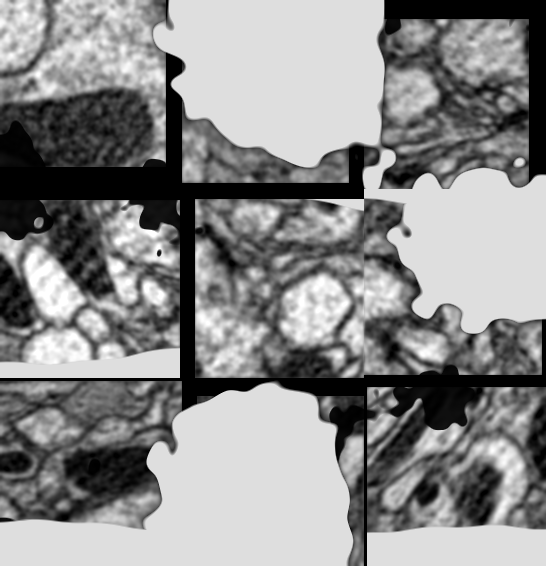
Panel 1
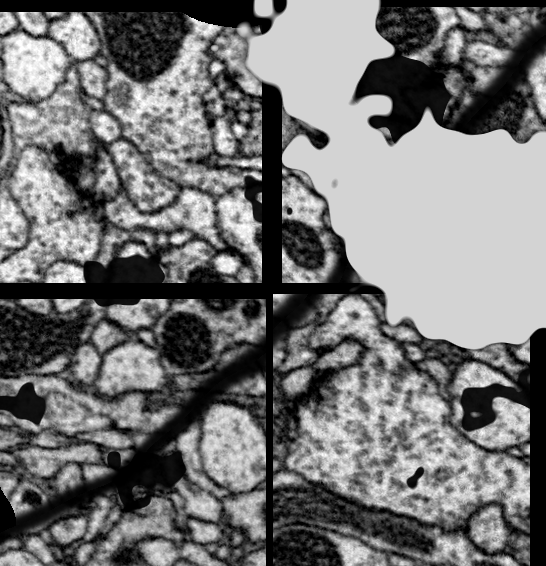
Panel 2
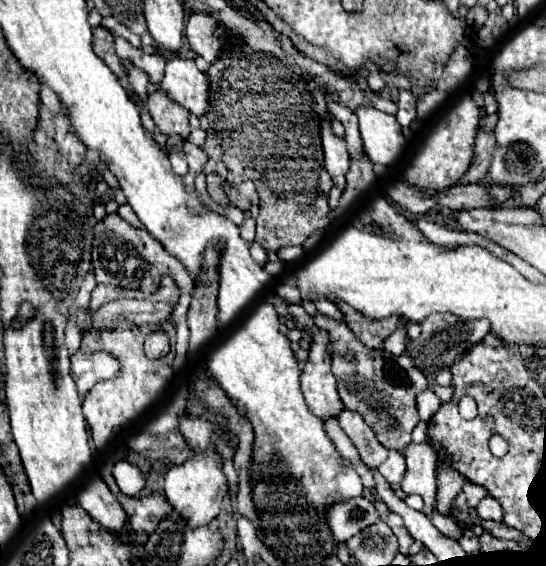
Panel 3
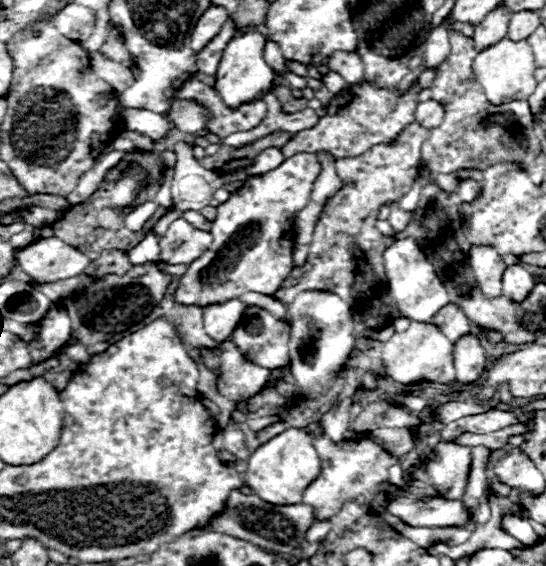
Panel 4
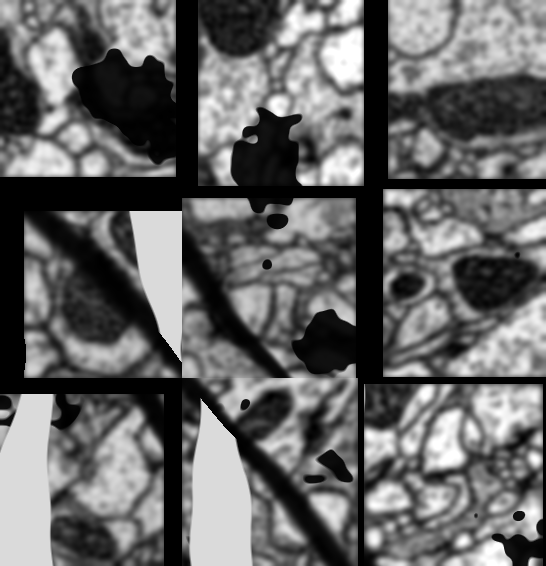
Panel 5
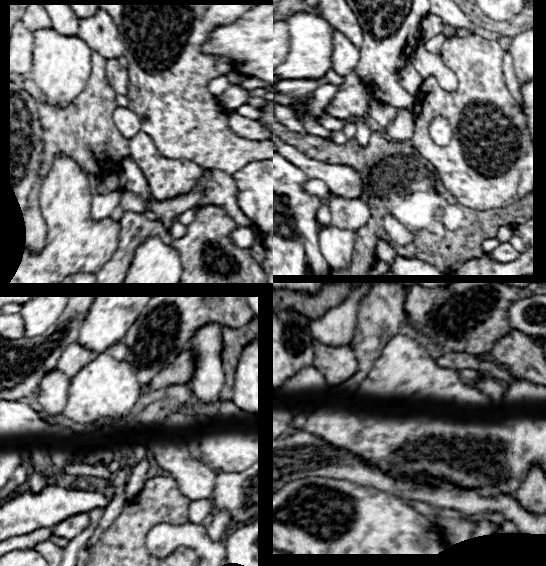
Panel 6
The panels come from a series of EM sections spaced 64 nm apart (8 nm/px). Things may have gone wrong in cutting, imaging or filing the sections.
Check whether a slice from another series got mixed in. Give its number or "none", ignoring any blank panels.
3

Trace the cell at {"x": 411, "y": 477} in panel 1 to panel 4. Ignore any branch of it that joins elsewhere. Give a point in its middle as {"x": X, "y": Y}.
{"x": 219, "y": 321}

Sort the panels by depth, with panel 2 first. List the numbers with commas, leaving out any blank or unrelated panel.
2, 6, 5, 4, 1

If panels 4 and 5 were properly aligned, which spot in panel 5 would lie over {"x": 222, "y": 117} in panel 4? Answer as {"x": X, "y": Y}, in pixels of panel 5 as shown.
{"x": 415, "y": 503}

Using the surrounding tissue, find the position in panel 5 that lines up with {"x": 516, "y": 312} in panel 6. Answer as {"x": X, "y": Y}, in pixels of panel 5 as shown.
{"x": 430, "y": 282}

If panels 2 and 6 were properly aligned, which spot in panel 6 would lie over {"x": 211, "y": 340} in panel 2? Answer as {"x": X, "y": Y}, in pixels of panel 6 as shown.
{"x": 184, "y": 327}

